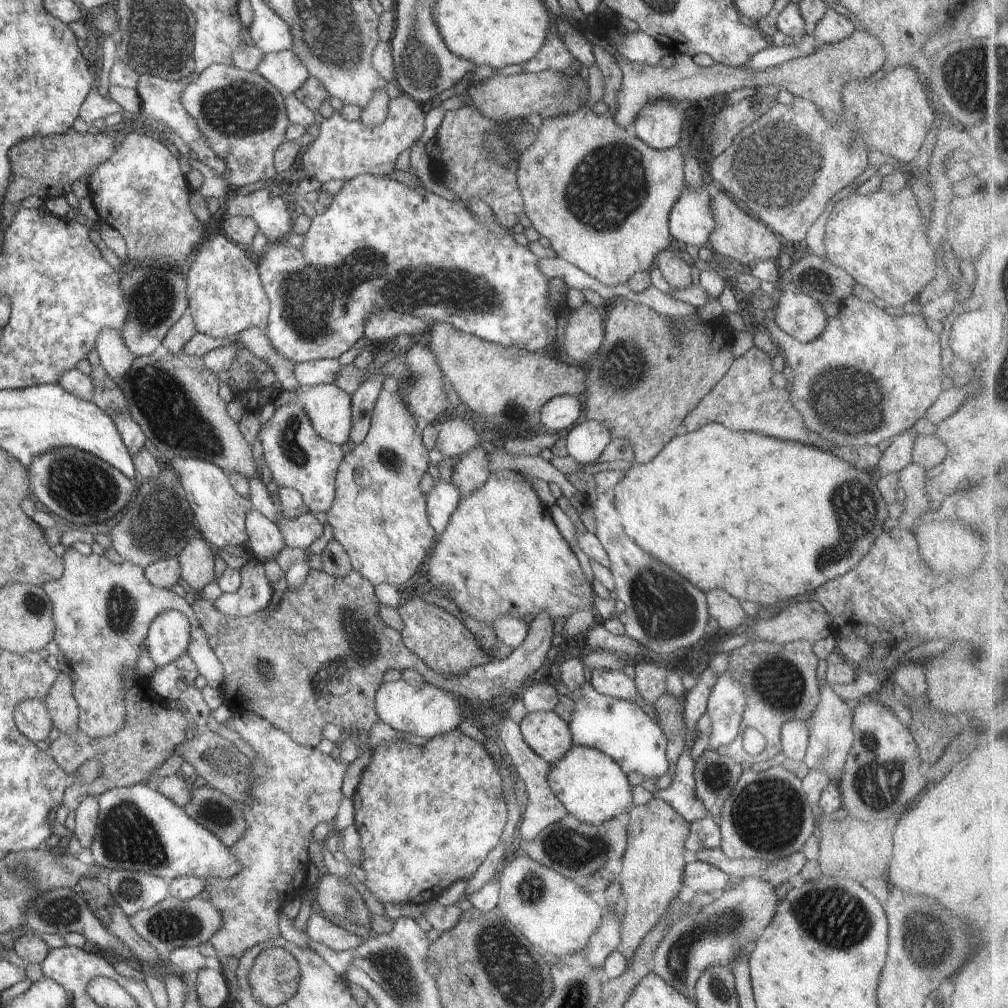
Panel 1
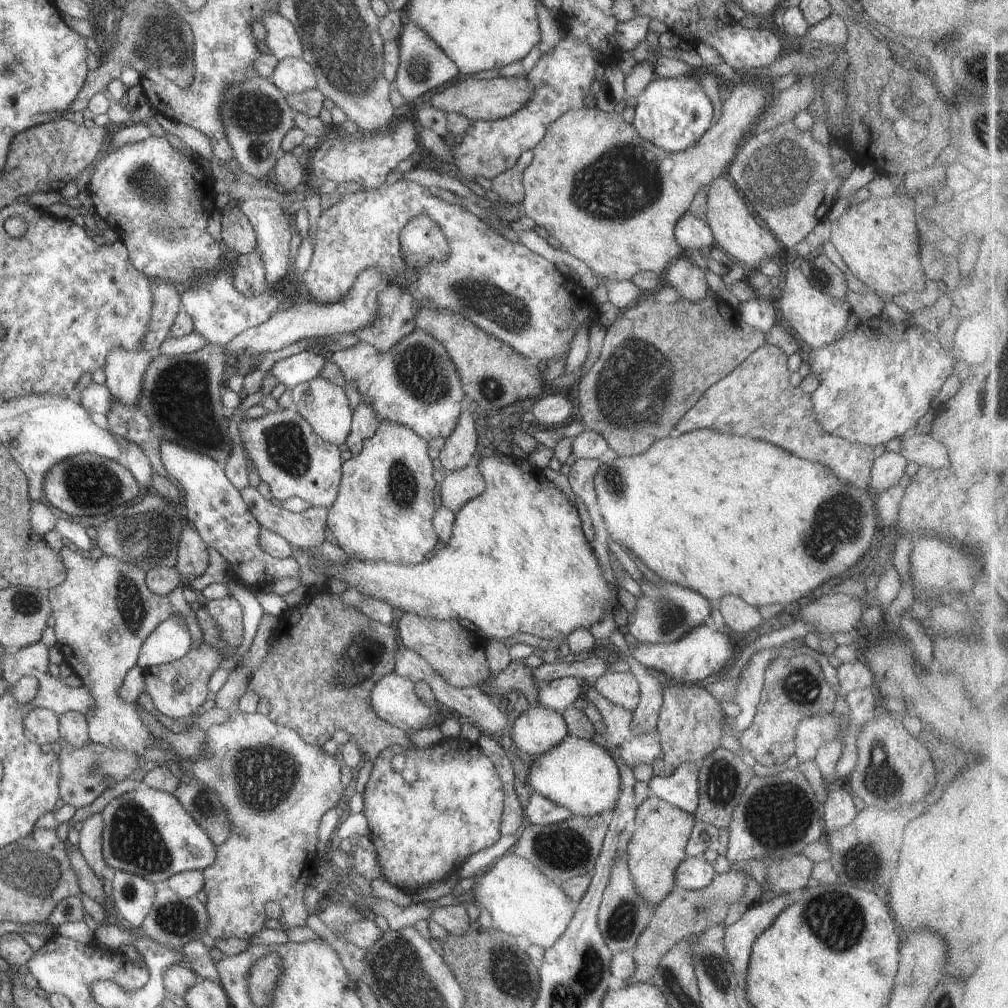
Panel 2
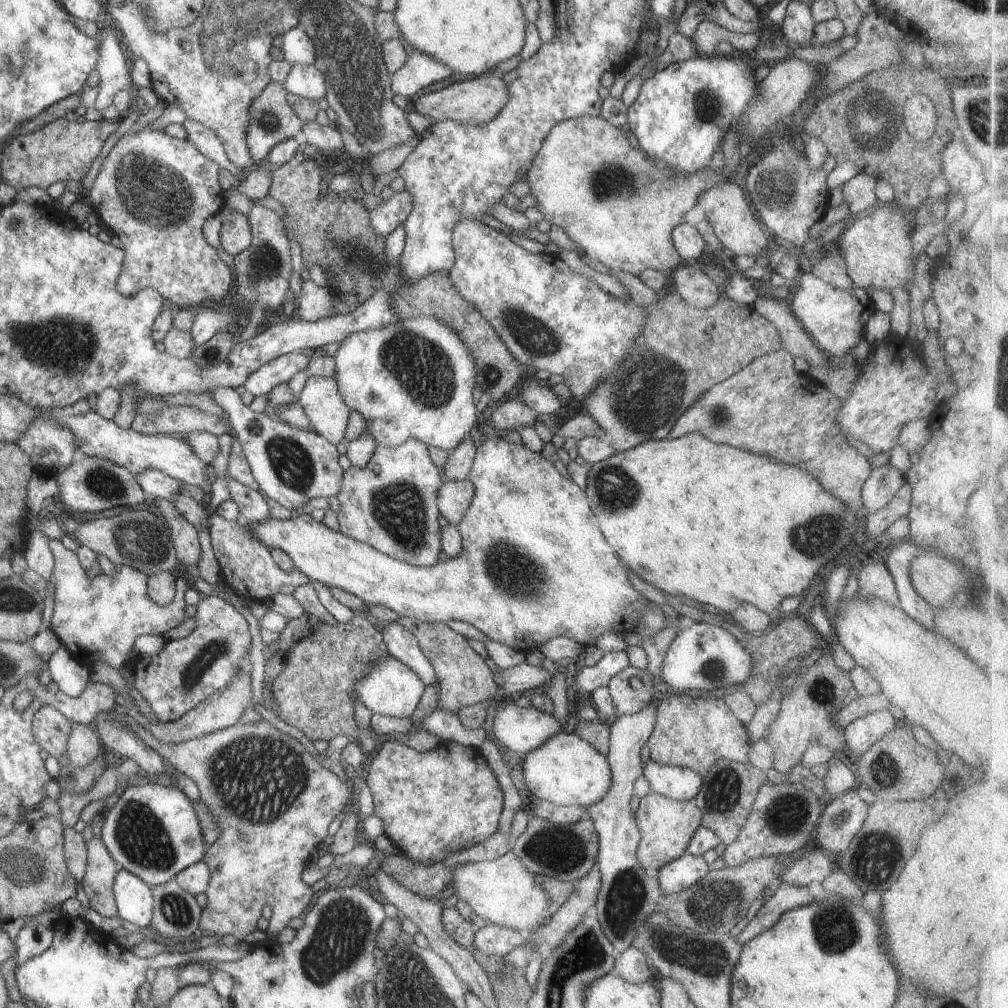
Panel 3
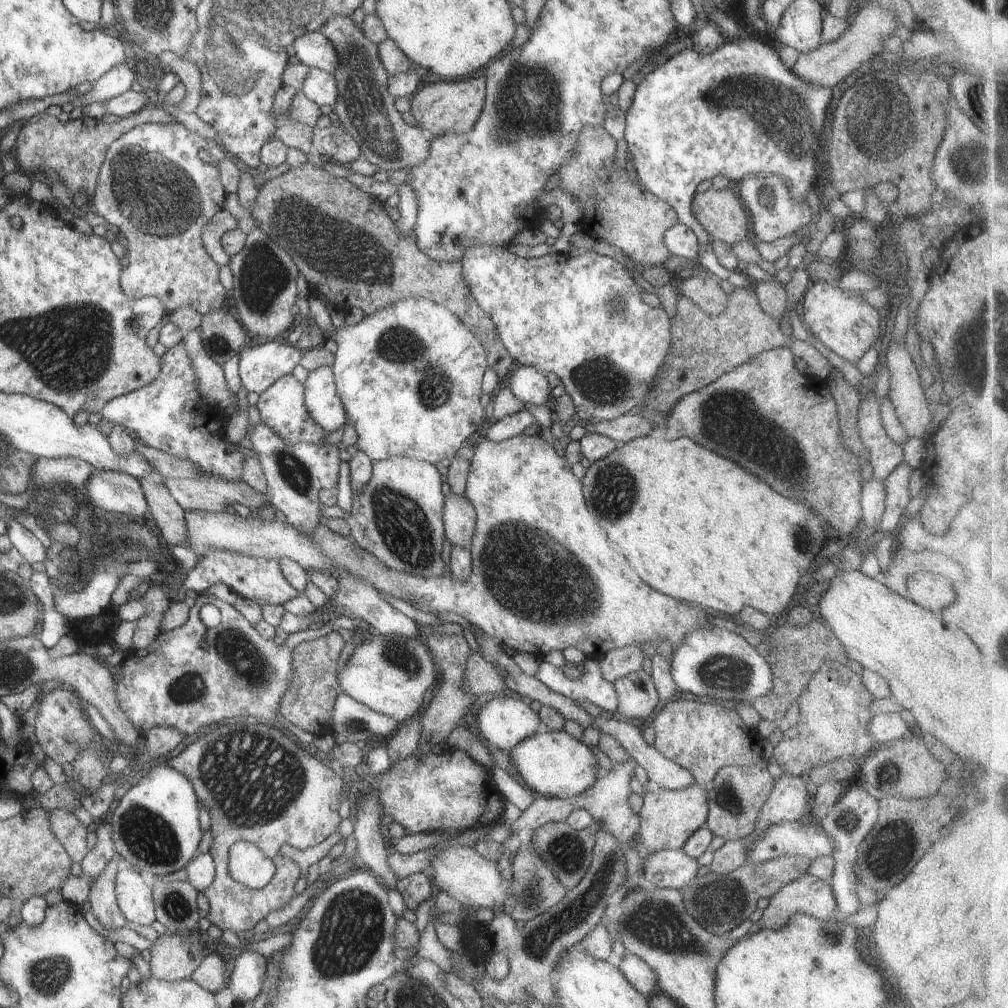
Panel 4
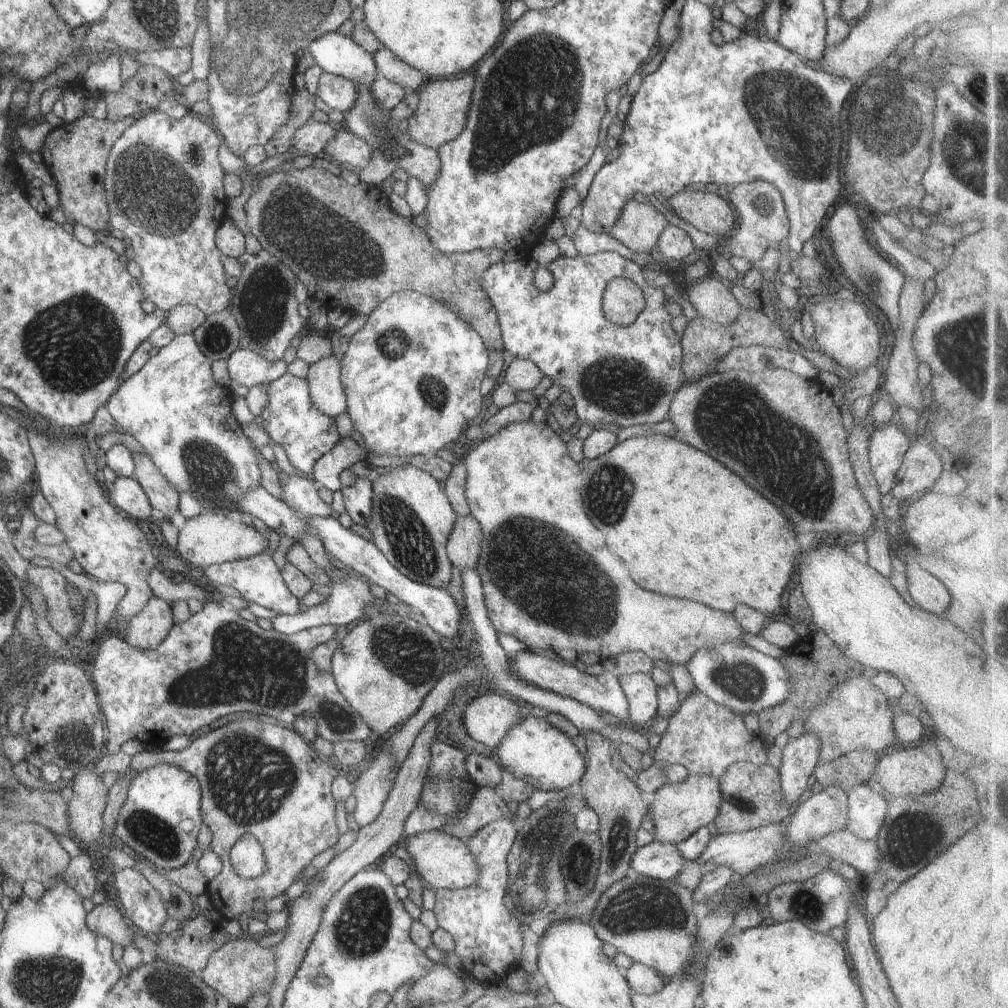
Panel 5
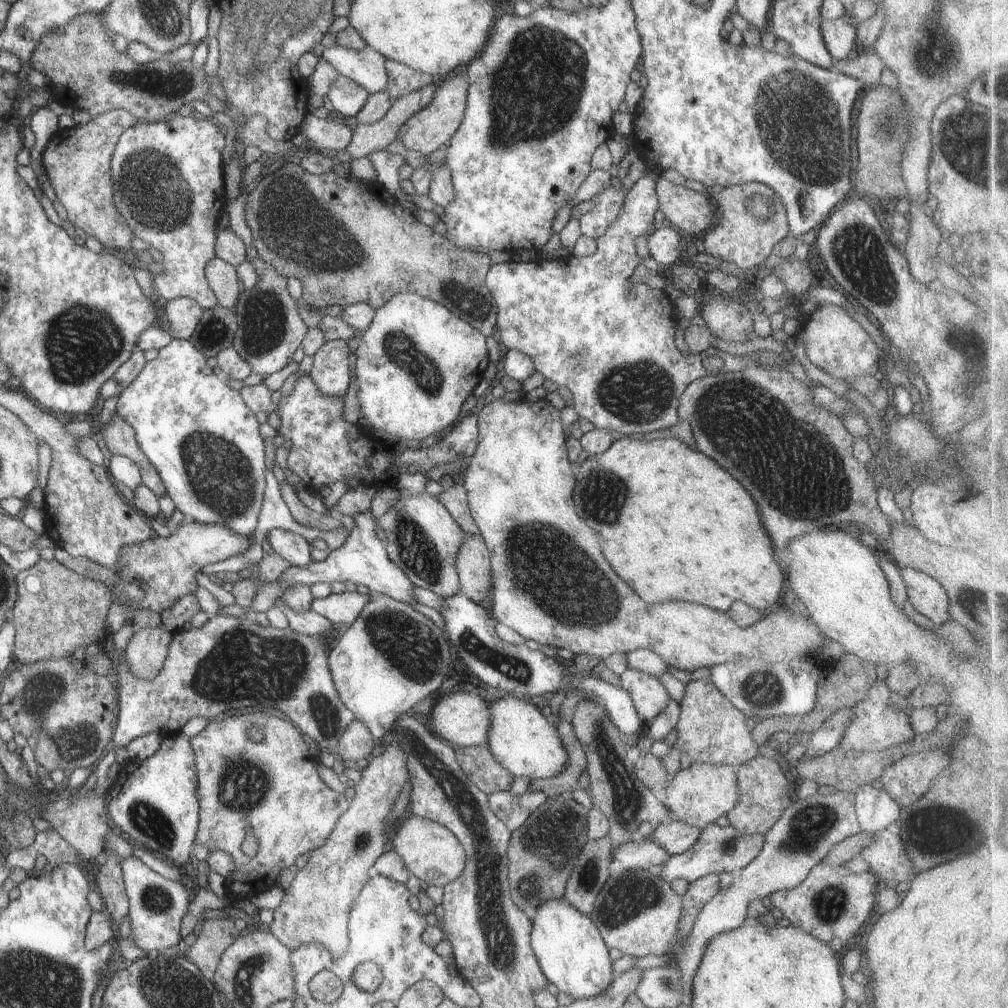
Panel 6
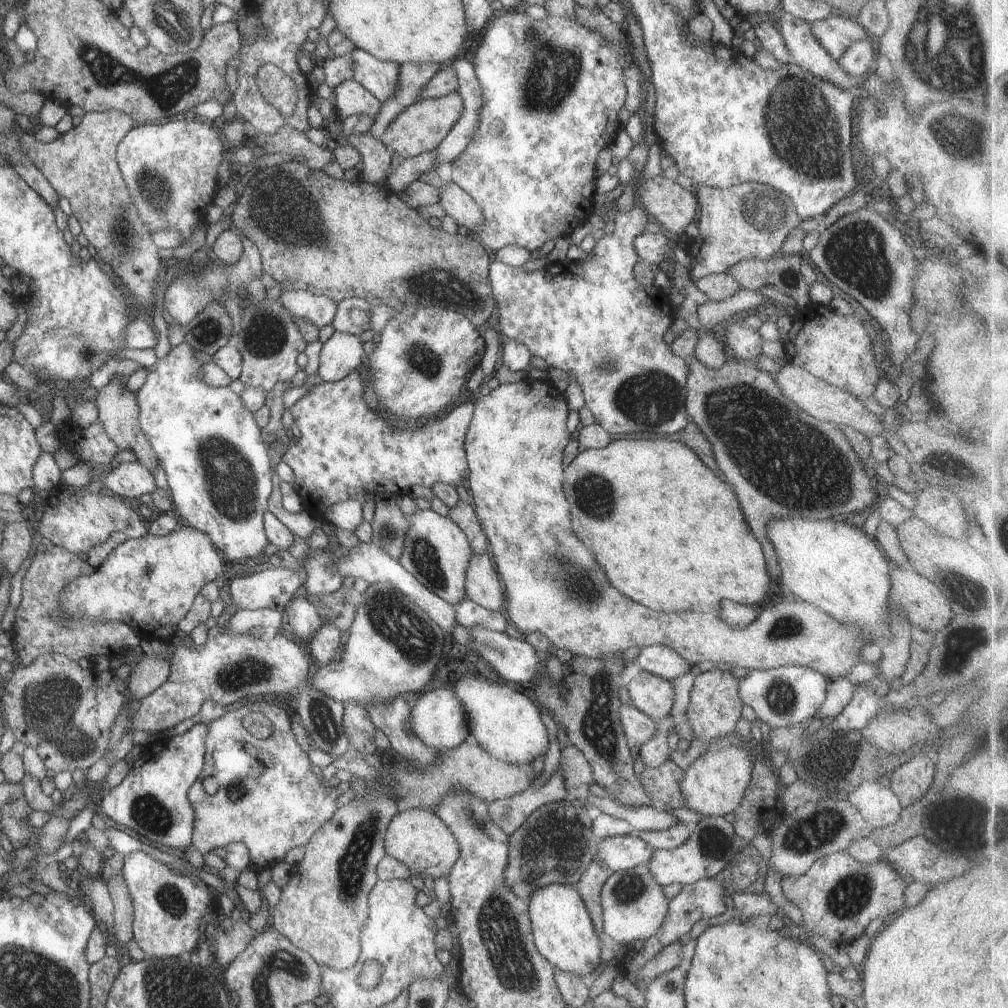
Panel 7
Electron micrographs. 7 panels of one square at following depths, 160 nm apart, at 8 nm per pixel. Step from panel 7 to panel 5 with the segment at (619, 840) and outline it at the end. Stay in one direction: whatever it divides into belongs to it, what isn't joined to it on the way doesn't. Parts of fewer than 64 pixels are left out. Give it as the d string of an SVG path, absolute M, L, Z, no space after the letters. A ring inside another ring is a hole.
M654 840L636 849L631 858L631 870L638 875L672 881L686 862L675 844Z

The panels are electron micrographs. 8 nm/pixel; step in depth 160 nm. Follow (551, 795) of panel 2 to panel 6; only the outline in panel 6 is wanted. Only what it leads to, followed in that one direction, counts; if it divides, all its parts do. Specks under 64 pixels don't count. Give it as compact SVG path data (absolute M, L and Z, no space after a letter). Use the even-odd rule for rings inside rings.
M499 693L488 699L489 731L486 744L494 758L514 776L541 779L558 774L567 765L567 754L561 743L556 722L547 719L541 708L526 698Z

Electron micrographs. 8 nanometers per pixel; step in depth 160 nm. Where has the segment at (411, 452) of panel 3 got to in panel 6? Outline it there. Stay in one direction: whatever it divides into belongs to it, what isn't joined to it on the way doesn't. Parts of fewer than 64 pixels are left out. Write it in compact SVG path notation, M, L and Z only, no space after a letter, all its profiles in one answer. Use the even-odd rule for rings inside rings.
M395 486L400 494L398 501L380 518L377 524L387 532L387 553L414 586L428 588L442 597L460 594L459 574L455 565L460 547L466 537L452 515L437 497L426 492L407 495L406 490Z

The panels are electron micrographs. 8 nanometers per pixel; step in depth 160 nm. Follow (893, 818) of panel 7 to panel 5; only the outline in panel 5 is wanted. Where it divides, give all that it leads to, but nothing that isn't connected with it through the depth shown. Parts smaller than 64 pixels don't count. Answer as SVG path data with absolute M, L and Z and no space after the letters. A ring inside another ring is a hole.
M867 784L855 786L848 796L847 829L858 838L876 840L885 823L888 800Z

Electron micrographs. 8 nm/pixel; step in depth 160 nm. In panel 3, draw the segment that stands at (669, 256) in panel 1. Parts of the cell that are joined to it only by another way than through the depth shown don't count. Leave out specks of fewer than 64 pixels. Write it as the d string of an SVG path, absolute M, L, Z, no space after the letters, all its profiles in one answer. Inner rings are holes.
M688 262L680 264L672 272L674 288L680 298L697 309L707 309L714 306L720 298L720 290L697 264Z

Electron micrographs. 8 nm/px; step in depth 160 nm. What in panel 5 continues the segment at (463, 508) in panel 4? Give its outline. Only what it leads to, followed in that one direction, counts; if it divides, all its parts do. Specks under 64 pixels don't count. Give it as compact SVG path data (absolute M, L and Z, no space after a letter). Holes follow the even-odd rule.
M457 515L454 528L450 533L447 542L447 555L453 566L456 566L458 570L470 569L478 572L477 566L479 565L479 558L481 555L481 544L483 534L481 531L480 523L472 516L463 517Z

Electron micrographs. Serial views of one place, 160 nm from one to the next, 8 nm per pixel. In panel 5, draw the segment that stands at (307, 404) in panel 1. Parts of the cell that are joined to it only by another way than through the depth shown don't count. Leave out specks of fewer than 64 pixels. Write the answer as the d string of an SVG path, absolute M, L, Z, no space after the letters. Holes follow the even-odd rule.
M332 354L312 363L306 376L313 405L334 418L347 410L341 372L341 362Z

